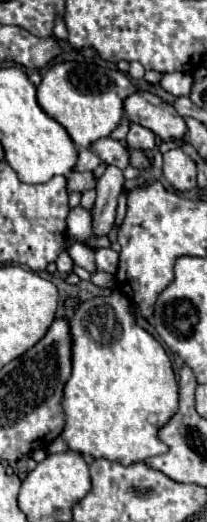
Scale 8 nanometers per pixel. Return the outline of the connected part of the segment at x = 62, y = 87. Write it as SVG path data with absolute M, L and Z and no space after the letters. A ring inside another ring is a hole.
M63 61L47 69L41 85L37 87L37 101L41 109L59 121L77 147L91 147L97 139L109 137L125 117L125 99L133 95L137 87L129 75L119 69L101 67L97 61Z

